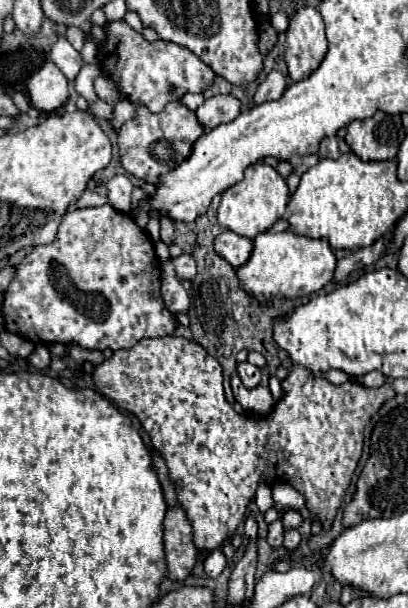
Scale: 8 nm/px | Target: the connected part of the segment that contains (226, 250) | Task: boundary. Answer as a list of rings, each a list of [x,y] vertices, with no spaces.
[[[223,231],[215,239],[215,251],[225,261],[229,261],[235,269],[239,269],[249,261],[249,257],[253,253],[253,241],[243,235],[237,235],[233,231]]]

